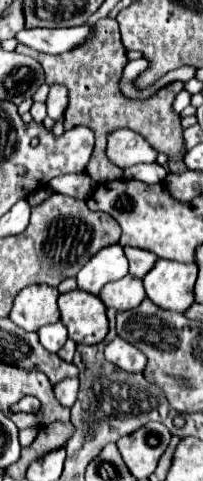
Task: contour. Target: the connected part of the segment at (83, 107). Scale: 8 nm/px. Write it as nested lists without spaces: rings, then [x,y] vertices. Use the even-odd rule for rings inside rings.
[[[101,18],[93,28],[95,28],[95,36],[89,44],[83,44],[81,48],[75,48],[73,52],[65,52],[59,56],[35,52],[23,44],[17,46],[17,52],[29,54],[31,58],[39,60],[39,64],[45,70],[45,84],[59,82],[67,88],[69,106],[65,110],[65,130],[69,130],[73,126],[87,126],[95,132],[95,148],[93,148],[93,158],[87,164],[87,174],[95,182],[119,180],[119,178],[99,178],[99,164],[103,162],[103,154],[107,148],[107,136],[115,128],[129,128],[129,130],[143,134],[157,152],[165,152],[169,156],[171,172],[185,172],[187,166],[185,166],[183,154],[181,154],[181,150],[183,150],[181,118],[171,110],[171,102],[183,90],[183,82],[169,84],[165,90],[157,92],[155,96],[151,96],[149,100],[145,100],[141,104],[127,100],[125,96],[121,96],[119,86],[117,86],[121,68],[127,64],[125,46],[121,44],[121,36],[119,36],[119,24],[115,18]]]

